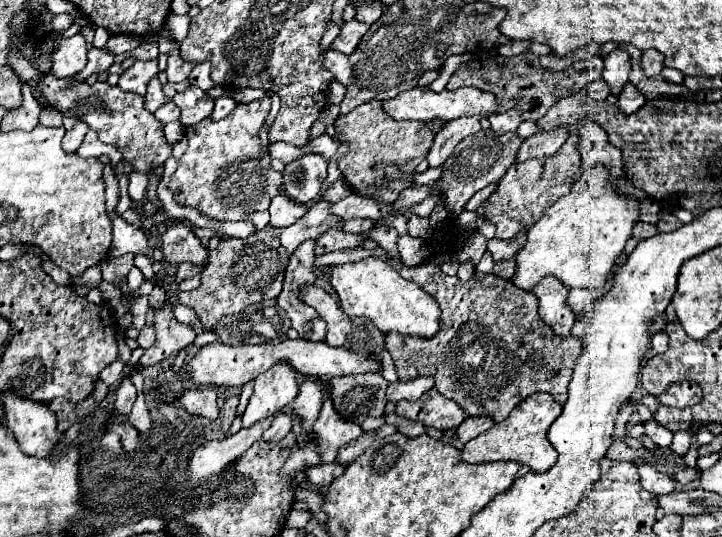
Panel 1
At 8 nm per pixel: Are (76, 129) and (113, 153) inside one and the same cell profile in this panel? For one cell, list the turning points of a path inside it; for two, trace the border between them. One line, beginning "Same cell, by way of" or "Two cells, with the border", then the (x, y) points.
Two cells, with the border (75, 153), (80, 147), (90, 127)

